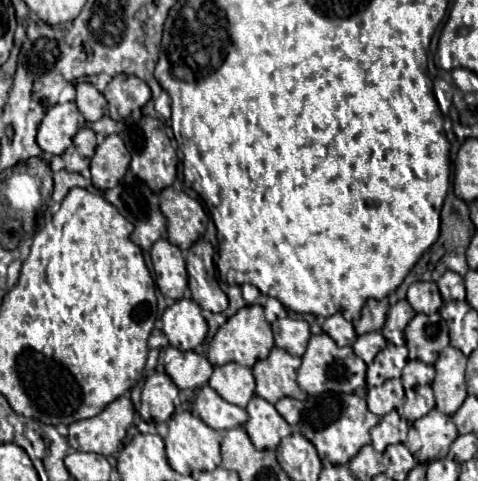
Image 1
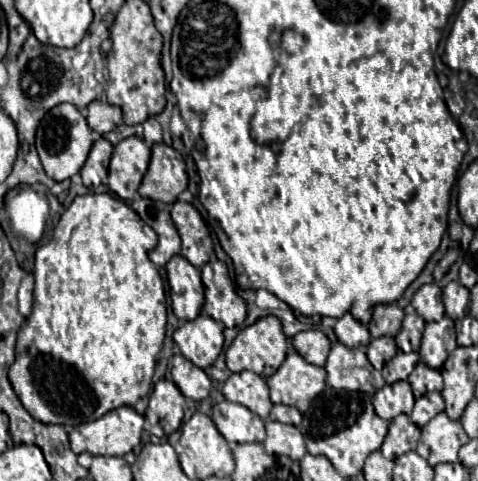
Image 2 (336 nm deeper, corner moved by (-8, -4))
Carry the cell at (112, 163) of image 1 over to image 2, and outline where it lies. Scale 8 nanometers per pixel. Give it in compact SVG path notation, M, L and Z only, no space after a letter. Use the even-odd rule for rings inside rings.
M128 137L113 149L108 167L108 187L124 201L130 201L138 191L148 169L150 147L144 139Z

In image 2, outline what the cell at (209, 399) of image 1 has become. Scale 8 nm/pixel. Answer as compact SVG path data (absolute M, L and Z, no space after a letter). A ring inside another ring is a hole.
M226 399L218 403L218 411L224 417L224 425L216 425L216 427L226 441L234 441L234 443L260 441L264 447L266 431L264 431L262 419L256 417L256 413L252 413L240 403L232 403Z

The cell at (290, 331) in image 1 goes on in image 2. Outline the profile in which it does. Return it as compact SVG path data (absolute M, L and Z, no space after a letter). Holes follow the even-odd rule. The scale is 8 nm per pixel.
M318 329L300 331L298 335L292 337L292 345L308 363L318 365L318 367L322 367L326 363L326 357L330 351L330 341L322 331L318 331Z

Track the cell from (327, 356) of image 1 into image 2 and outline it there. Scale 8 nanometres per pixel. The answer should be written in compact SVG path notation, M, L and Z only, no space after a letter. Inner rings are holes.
M334 343L326 369L326 385L337 390L374 394L385 385L382 373L374 369L360 349L350 349L342 343Z

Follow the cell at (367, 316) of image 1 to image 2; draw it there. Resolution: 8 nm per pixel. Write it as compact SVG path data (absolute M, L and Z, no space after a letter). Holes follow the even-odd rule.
M376 305L374 307L374 317L368 323L368 331L372 337L384 337L390 335L394 337L400 331L404 319L404 311L398 305Z

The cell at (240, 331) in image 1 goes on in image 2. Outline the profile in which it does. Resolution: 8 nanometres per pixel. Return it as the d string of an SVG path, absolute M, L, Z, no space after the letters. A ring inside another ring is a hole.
M266 315L266 317L258 319L256 323L248 325L246 329L242 329L236 335L236 339L232 341L232 345L226 349L226 367L232 373L248 369L248 371L254 371L256 375L268 379L282 365L282 361L286 359L286 351L288 351L288 339L282 333L280 319L274 317L274 315Z

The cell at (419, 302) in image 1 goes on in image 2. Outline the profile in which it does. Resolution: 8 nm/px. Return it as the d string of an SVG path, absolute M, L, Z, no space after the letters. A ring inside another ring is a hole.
M436 283L422 285L412 297L412 307L424 321L440 321L444 317L442 289Z

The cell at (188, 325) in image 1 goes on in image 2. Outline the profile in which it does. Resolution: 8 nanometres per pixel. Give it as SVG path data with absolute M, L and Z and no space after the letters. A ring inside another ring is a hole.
M198 315L194 321L186 321L172 337L182 355L200 369L212 365L224 347L222 327L208 315Z

